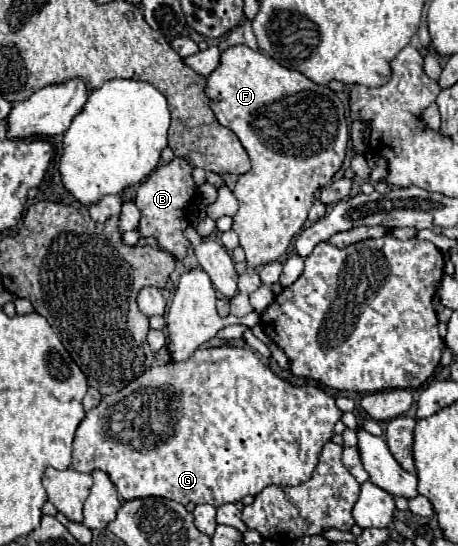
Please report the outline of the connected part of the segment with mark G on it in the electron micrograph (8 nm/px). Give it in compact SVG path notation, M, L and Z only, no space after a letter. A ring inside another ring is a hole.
M224 343L220 347L208 347L208 349L196 349L188 361L168 361L164 365L150 367L144 371L138 379L134 379L130 385L120 389L118 393L102 397L100 405L90 409L76 431L74 441L74 455L72 455L72 469L80 473L92 473L94 469L100 469L108 473L110 481L114 483L118 491L118 499L122 503L138 499L138 497L164 497L174 499L182 505L192 503L210 503L214 507L226 505L226 503L238 503L246 495L258 495L268 485L300 485L306 483L312 477L312 471L318 463L320 451L326 441L334 435L336 421L342 419L342 411L336 407L336 401L332 395L326 395L316 385L294 385L288 379L282 379L274 375L252 349L248 347L236 347L230 343Z

